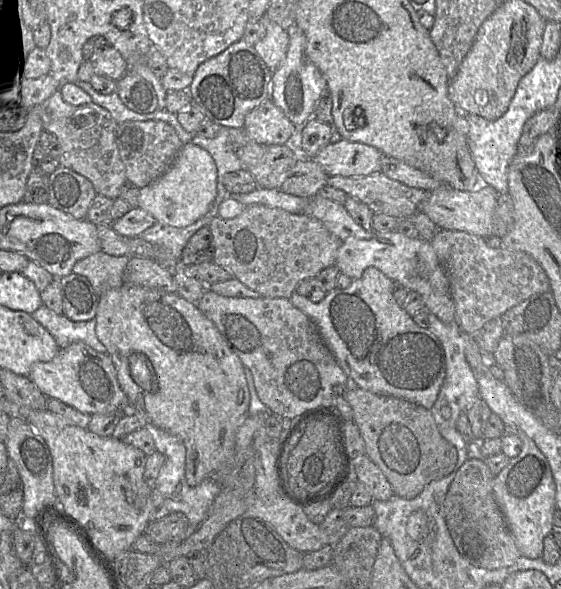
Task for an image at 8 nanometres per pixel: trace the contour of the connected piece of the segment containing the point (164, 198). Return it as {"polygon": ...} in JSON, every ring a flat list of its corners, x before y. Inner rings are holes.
{"polygon":[[184,143,172,167,161,177,140,189,138,207,149,212,157,222,173,227,187,227,210,209,217,195,217,168,203,148]]}

